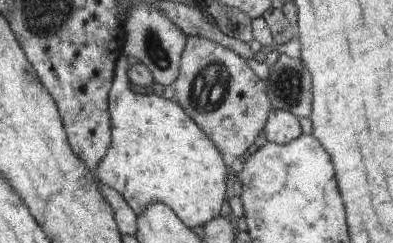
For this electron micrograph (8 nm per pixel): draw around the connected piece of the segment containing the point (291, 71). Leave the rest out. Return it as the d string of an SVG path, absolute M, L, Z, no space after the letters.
M280 54L276 63L269 68L269 76L264 83L272 109L287 111L297 118L308 117L312 113L312 85L310 73L306 73L302 61Z

